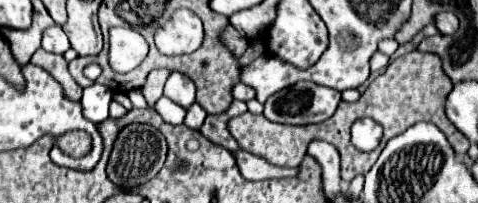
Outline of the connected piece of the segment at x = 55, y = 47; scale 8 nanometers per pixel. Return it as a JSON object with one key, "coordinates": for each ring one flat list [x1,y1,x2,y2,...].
{"coordinates":[[51,26,43,32,43,48,53,54,65,54,69,50,69,40,61,26]]}

